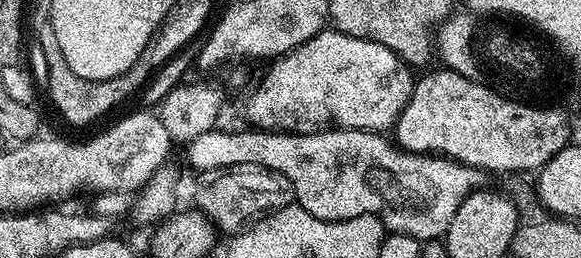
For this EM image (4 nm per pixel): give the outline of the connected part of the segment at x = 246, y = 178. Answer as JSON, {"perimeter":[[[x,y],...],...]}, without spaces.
{"perimeter":[[[233,165],[208,177],[211,177],[207,181],[208,189],[200,191],[198,208],[206,213],[222,232],[224,229],[225,232],[231,233],[230,235],[238,234],[241,229],[241,225],[235,222],[235,213],[239,217],[255,219],[260,215],[274,213],[276,209],[284,209],[295,201],[295,192],[291,189],[287,176],[261,165]]]}

